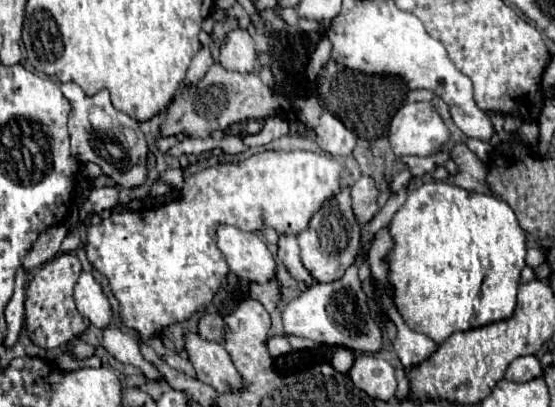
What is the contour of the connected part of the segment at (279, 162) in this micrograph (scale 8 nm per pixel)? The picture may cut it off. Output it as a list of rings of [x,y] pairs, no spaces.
[[[261,151],[239,163],[215,163],[187,175],[181,197],[156,209],[111,213],[97,225],[85,225],[79,221],[77,207],[73,207],[69,219],[65,221],[67,237],[63,239],[61,249],[77,249],[83,243],[89,263],[107,277],[109,289],[119,301],[123,325],[135,329],[141,339],[151,339],[173,323],[189,321],[193,313],[205,309],[213,295],[227,285],[229,265],[213,237],[213,229],[217,225],[233,225],[249,233],[257,233],[261,227],[271,227],[279,235],[297,235],[307,227],[311,215],[331,195],[335,195],[335,191],[339,191],[341,169],[343,165],[337,159],[311,151]]]

